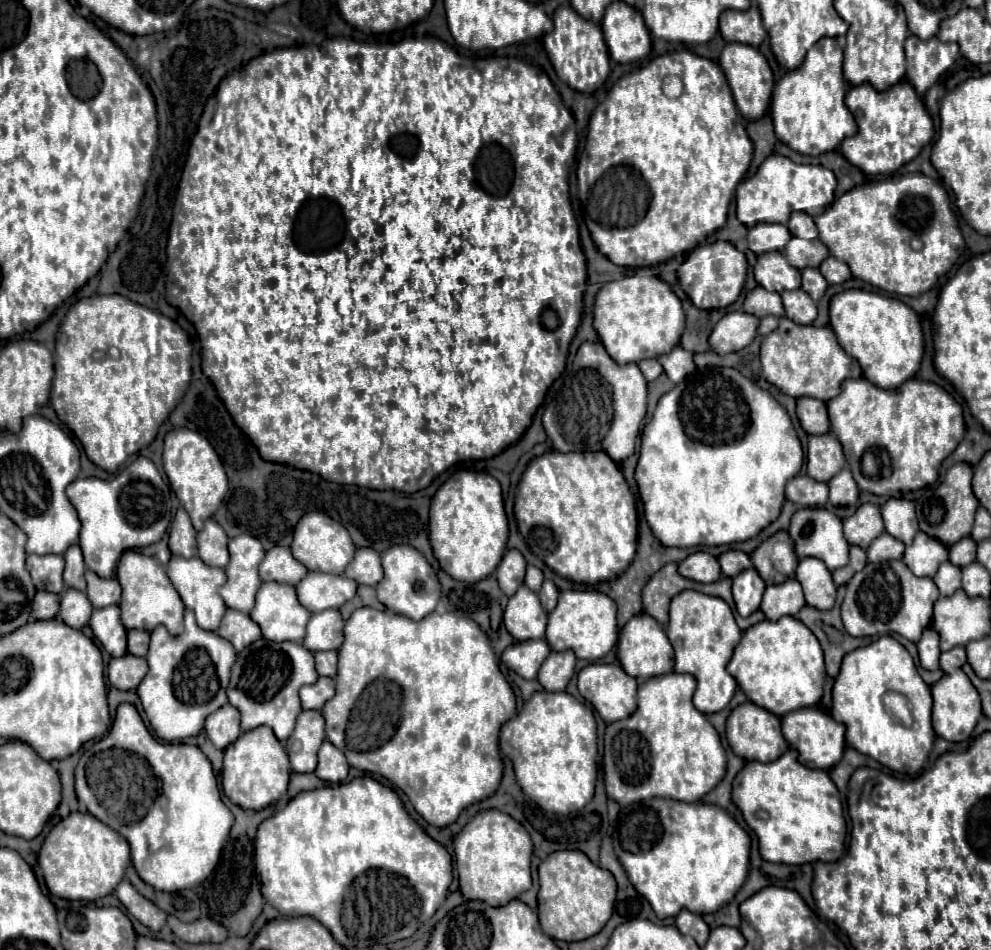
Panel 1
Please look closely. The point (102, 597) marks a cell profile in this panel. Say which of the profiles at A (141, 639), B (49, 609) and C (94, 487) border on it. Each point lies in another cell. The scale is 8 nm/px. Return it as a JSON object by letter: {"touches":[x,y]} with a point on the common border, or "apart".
{"A":"apart","B":"apart","C":{"touches":[99,576]}}

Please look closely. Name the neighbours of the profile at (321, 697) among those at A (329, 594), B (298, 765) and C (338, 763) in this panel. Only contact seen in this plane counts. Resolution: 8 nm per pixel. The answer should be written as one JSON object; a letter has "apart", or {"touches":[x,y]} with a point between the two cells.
{"A":"apart","B":{"touches":[312,709]},"C":"apart"}

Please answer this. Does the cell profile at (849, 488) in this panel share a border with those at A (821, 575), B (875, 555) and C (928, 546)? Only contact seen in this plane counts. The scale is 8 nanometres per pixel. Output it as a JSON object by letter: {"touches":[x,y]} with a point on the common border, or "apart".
{"A":"apart","B":"apart","C":"apart"}

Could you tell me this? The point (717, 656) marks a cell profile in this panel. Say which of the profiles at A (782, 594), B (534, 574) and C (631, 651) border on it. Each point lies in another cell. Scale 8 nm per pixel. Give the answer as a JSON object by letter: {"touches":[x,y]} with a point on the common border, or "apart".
{"A":"apart","B":"apart","C":{"touches":[671,646]}}

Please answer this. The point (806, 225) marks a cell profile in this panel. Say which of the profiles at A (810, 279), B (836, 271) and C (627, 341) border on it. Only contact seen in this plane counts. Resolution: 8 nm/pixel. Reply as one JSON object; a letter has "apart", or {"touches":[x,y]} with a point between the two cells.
{"A":"apart","B":"apart","C":"apart"}

